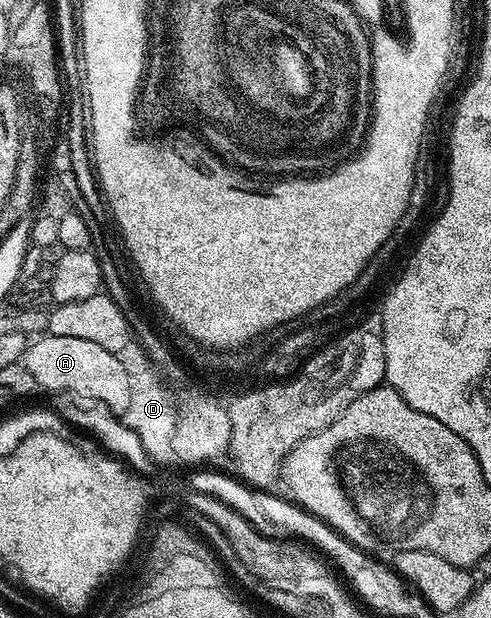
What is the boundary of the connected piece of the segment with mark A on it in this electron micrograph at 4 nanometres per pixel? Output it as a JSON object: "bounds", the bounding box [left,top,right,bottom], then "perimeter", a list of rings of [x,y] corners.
{"bounds":[23,335,130,415],"perimeter":[[[41,335],[37,341],[28,346],[23,364],[31,375],[35,375],[35,383],[42,389],[49,389],[50,394],[76,393],[78,397],[99,399],[99,403],[107,403],[111,411],[122,415],[130,403],[130,388],[127,387],[127,374],[117,354],[103,351],[88,339],[63,339]]]}

